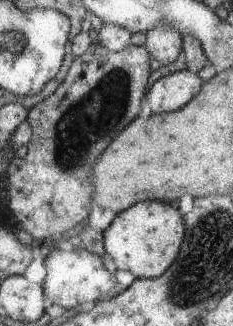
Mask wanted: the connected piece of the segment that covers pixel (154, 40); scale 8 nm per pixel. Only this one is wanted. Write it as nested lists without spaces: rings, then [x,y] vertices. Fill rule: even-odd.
[[[167,24],[155,26],[155,28],[147,30],[144,35],[146,36],[145,48],[147,48],[147,52],[161,65],[172,64],[182,53],[183,36]]]

